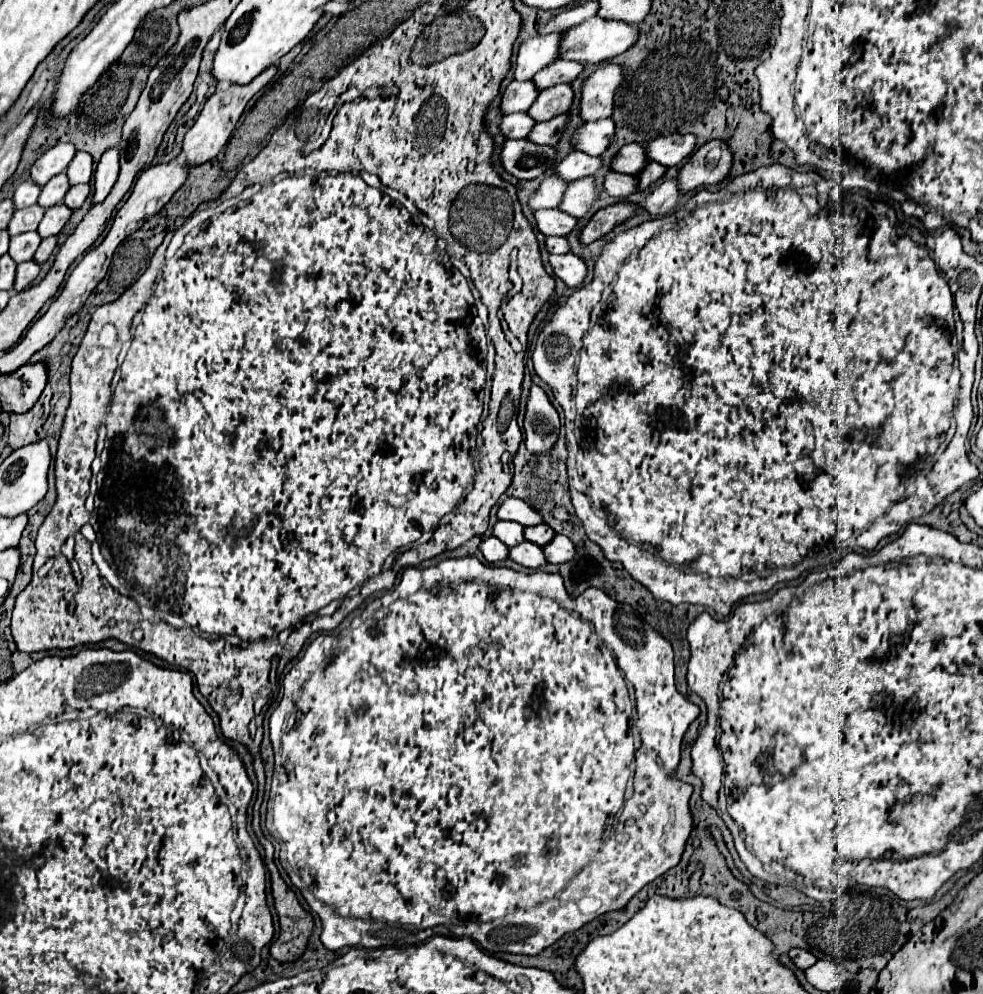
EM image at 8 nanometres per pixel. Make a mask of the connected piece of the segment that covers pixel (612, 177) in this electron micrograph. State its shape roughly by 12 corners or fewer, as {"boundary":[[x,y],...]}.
{"boundary":[[605,176],[603,188],[613,198],[637,192],[635,176]]}

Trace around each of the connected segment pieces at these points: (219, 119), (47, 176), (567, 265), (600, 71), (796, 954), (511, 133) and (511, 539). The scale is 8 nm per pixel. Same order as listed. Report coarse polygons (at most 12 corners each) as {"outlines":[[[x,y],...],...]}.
{"outlines":[[[275,76],[215,92],[183,138],[189,168],[213,160],[245,104]],[[57,144],[33,166],[31,180],[45,186],[75,156],[73,144]],[[573,254],[549,256],[555,278],[577,288],[587,274]],[[597,68],[581,86],[581,120],[611,116],[621,68]],[[789,950],[791,962],[807,970],[817,962],[809,950]],[[527,112],[507,114],[499,130],[505,138],[525,138],[535,120]],[[497,522],[491,532],[505,546],[525,542],[521,524]]]}

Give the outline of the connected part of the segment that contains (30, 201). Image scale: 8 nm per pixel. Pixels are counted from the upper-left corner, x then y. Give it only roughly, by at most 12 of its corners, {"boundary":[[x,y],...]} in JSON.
{"boundary":[[31,180],[19,184],[13,194],[15,208],[37,202],[41,188]]}

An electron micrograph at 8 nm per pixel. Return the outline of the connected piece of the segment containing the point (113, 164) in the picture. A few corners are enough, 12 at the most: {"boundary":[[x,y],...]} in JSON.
{"boundary":[[119,150],[105,152],[97,164],[93,204],[107,198],[119,174]]}

